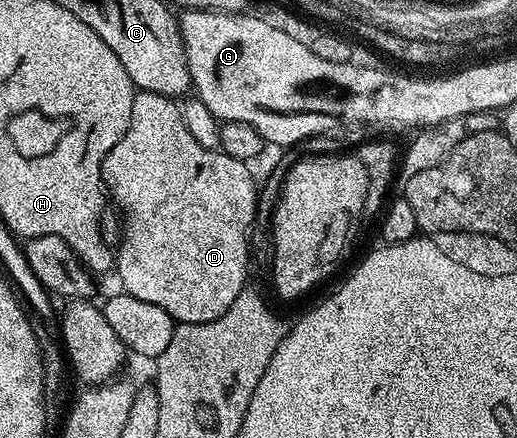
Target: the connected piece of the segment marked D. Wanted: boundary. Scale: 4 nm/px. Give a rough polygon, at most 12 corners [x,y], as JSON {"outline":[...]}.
{"outline":[[137,90],[102,187],[123,294],[214,321],[248,279],[258,183]]}

